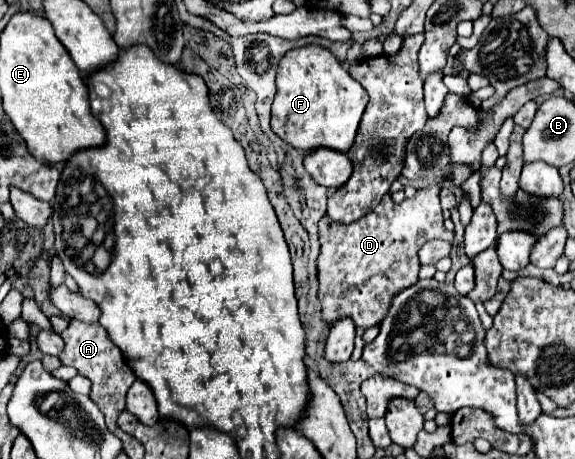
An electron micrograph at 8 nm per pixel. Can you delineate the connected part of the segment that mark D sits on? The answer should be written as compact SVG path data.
M430 183L416 191L414 197L394 203L384 195L374 211L350 225L338 225L328 215L320 221L320 303L322 317L328 323L350 315L358 329L378 325L390 309L390 299L418 281L418 249L432 239L452 241L454 233L446 231L440 207L442 183Z

